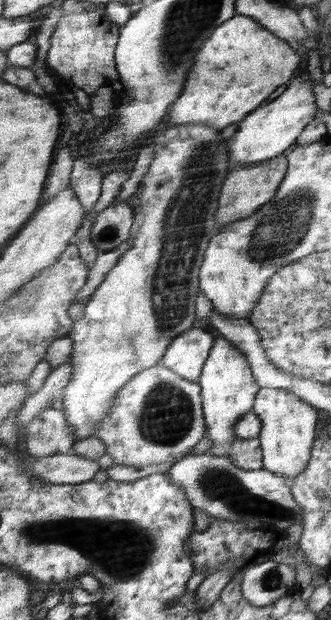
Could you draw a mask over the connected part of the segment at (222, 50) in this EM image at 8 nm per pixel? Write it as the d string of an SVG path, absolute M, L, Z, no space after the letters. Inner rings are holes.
M236 16L222 24L218 32L204 44L198 62L186 82L184 94L172 106L169 119L175 126L204 124L224 130L235 122L240 123L250 112L260 108L282 84L294 78L302 57L292 50L288 42L274 36L260 22L250 16Z

